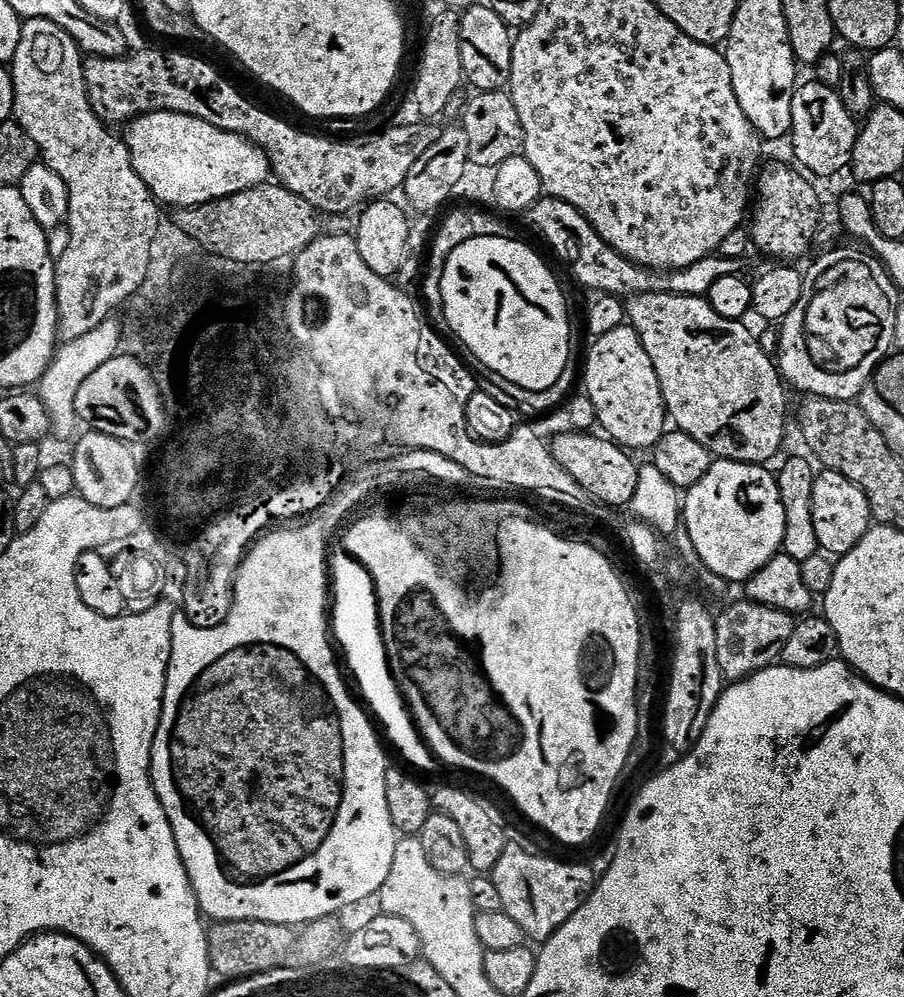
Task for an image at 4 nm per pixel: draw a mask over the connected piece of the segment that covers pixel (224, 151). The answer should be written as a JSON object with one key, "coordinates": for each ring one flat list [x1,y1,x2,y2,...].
{"coordinates":[[151,112,138,117,127,125,122,139,132,154,132,165,146,182,153,197,161,205,172,204,173,209,189,208,205,204,218,198,226,198,230,194,238,194,247,188,265,183,270,176,270,157,261,148,250,143,245,136,230,134,226,130,218,130,218,126,210,126,210,122,202,122,202,118,194,118,177,112]]}

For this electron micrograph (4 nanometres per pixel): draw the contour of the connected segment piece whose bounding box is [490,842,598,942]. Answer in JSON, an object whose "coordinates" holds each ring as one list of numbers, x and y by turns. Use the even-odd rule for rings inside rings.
{"coordinates":[[510,842,498,858,498,866,490,869,494,886,498,886,498,894,502,897,502,906,518,926,522,926,525,937,529,941,543,942,549,940,564,923,586,902,598,879,597,873,592,873,584,864,563,864,560,860,551,860,548,856,535,856,524,848,519,848,516,842]]}

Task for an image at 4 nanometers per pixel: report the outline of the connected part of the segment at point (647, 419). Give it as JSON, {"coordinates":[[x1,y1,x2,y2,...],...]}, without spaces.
{"coordinates":[[622,326,595,339,584,364,583,391,594,404,599,431,625,450,655,448,665,434,664,420,666,424,669,415,662,398,662,386,658,386,658,374,654,374,654,362,650,362,642,338,638,338,631,326]]}

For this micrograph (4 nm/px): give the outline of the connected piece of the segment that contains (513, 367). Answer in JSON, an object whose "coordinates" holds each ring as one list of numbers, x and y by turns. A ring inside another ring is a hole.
{"coordinates":[[505,234,503,236,470,238,470,242,462,242,462,246,458,246,458,250,454,250,454,254,450,254,442,274,444,317,450,330,468,347,470,354,474,354,474,358,478,358,483,364,490,366,490,370,502,374,502,378,507,378,509,382,515,382,518,386,531,392,541,392,554,386,559,380,565,379,566,373,564,371,567,370,568,359,572,356,572,324,568,321,568,304,564,301,564,292,560,289,555,274,544,265,543,258,530,245,523,244,520,240,516,240,512,244,510,236]]}

